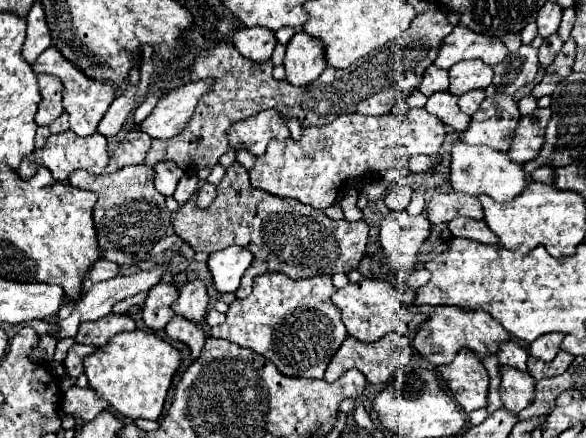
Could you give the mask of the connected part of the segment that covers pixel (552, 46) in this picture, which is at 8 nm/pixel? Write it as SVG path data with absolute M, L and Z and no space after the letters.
M554 34L552 38L544 38L544 42L542 42L540 50L538 50L540 66L546 68L546 66L556 58L556 54L558 54L560 48L562 48L562 44L564 44L564 42L560 42L560 36L558 36L558 34Z

